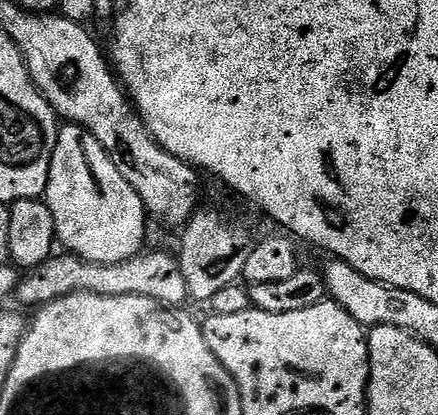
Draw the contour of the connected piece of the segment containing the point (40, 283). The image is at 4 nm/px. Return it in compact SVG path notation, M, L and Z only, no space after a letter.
M154 250L151 254L143 252L128 260L120 260L116 264L96 264L86 262L69 252L58 252L44 260L44 264L19 277L16 302L18 298L19 307L41 308L48 306L52 300L60 300L73 294L144 296L167 308L185 307L182 305L187 304L190 297L187 281L181 272L181 264L173 253L170 255L162 250Z

